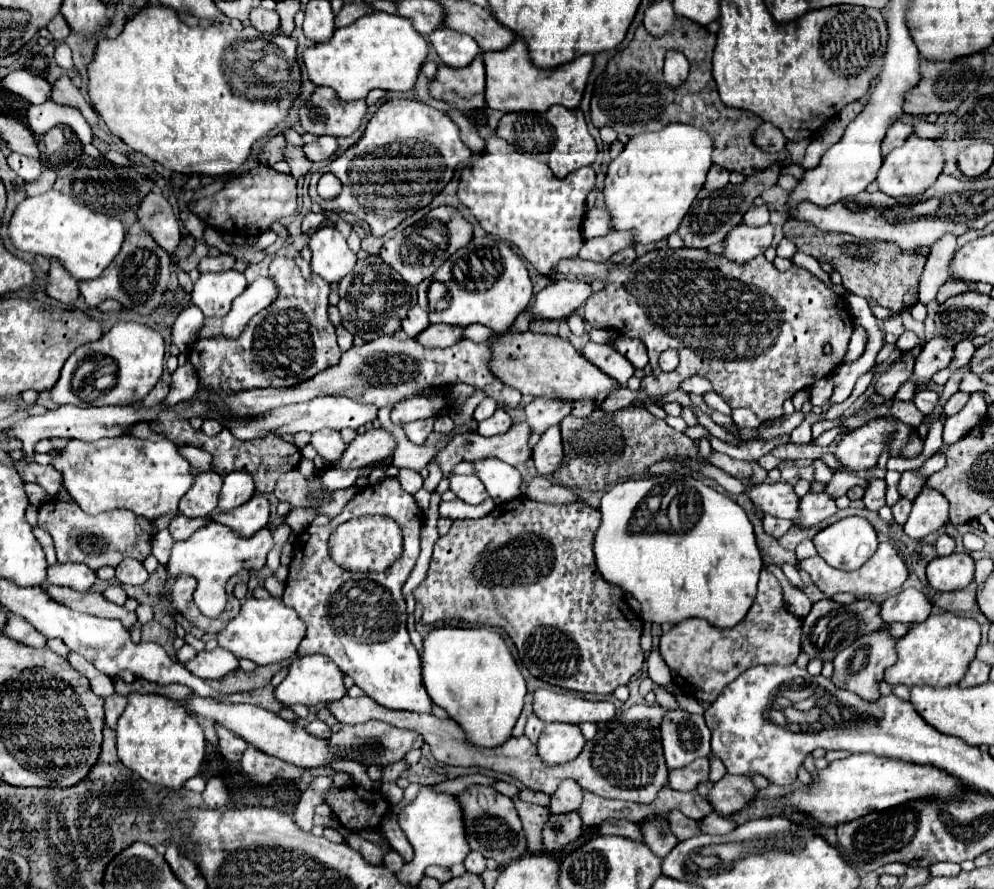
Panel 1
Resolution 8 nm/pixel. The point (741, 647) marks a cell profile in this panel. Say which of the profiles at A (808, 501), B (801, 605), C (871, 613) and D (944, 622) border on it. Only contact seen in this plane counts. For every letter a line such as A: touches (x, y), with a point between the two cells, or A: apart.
A: apart
B: touches (783, 593)
C: touches (800, 635)
D: apart

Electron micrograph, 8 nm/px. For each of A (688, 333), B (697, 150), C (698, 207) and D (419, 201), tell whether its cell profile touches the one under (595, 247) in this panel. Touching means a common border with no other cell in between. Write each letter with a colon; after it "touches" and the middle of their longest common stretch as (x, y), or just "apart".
A: touches (591, 260)
B: touches (627, 229)
C: apart
D: apart

